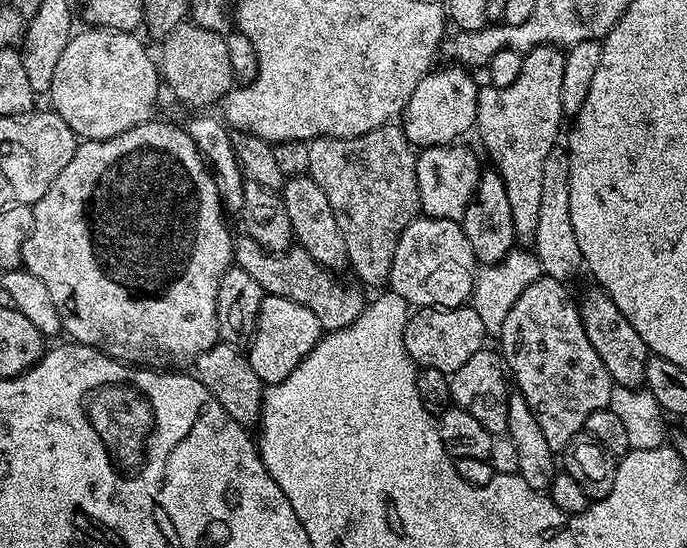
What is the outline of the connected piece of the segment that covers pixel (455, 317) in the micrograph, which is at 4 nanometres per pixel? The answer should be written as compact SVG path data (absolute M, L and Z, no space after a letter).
M471 306L457 308L421 308L413 311L406 322L404 345L410 358L420 368L442 370L446 374L458 370L478 350L485 347L486 333L482 321Z

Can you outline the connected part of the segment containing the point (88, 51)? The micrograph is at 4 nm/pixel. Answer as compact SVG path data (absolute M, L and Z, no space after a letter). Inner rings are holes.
M89 27L87 31L77 31L62 51L54 69L51 111L59 114L81 141L114 138L114 134L147 124L162 93L162 77L153 53L151 56L144 49L139 35L109 28Z

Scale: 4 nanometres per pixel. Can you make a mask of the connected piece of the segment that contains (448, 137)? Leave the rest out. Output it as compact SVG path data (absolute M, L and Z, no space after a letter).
M448 66L428 72L414 86L414 94L410 94L410 102L398 117L406 138L417 149L423 150L455 144L469 131L476 127L476 107L478 106L478 84L472 81L473 73L463 66Z

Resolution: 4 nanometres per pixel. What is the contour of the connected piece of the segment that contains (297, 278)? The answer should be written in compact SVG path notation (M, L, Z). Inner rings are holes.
M240 234L234 240L234 264L246 270L246 274L250 274L250 278L254 278L254 282L258 282L267 295L290 298L306 306L328 332L337 332L340 328L350 326L360 317L366 303L366 297L359 292L361 289L355 283L343 284L337 273L329 272L314 262L314 258L310 258L310 254L306 254L306 250L299 246L270 253L258 246L254 238Z

